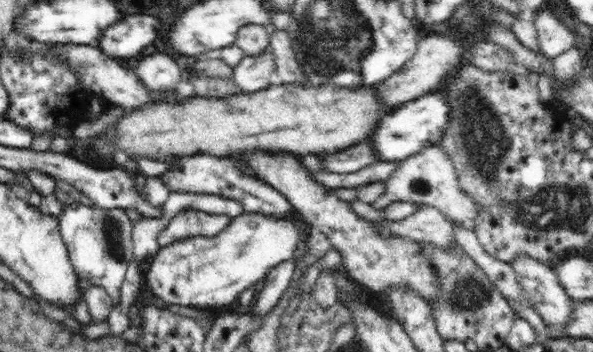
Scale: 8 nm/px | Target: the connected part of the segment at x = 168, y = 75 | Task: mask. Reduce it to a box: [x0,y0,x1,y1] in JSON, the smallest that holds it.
[134,54,182,90]

